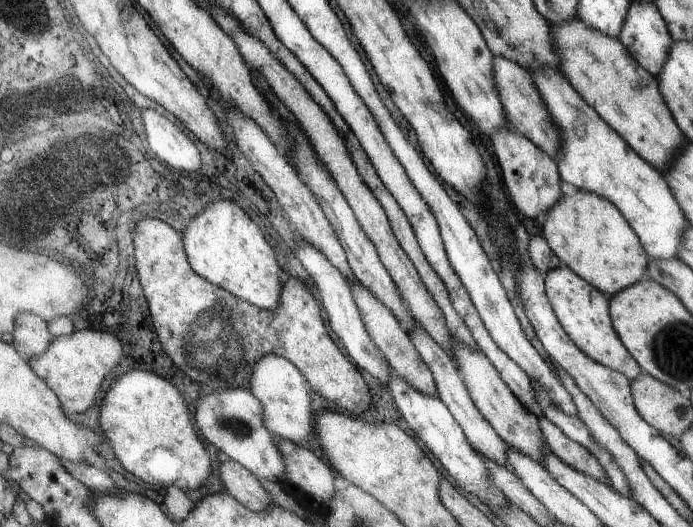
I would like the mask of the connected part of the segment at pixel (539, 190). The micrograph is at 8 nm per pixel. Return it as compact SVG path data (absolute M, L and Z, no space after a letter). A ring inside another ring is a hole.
M512 128L498 129L490 135L494 146L494 154L498 159L502 178L514 206L528 218L536 218L541 212L547 212L561 200L560 169L556 160L546 154L539 146L523 134Z

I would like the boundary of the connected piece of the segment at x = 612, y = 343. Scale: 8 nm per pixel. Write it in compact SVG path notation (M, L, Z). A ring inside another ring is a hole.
M566 264L553 268L544 277L546 294L549 295L549 301L561 325L591 359L625 374L631 380L644 372L640 363L630 354L629 349L614 330L612 316L608 314L608 300L602 291L598 292L593 284L583 279L581 275L577 275Z

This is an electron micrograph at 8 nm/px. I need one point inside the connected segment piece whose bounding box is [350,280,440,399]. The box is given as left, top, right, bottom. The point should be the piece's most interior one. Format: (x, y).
(404, 358)

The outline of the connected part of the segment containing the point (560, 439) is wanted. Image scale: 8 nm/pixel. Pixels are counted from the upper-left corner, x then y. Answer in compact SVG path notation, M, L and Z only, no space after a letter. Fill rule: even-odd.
M544 416L538 417L538 419L540 419L541 431L545 434L545 442L556 456L577 471L582 471L610 486L608 474L602 468L595 454L592 454L590 450L580 443L574 442L574 440L564 434L561 428L552 424Z

